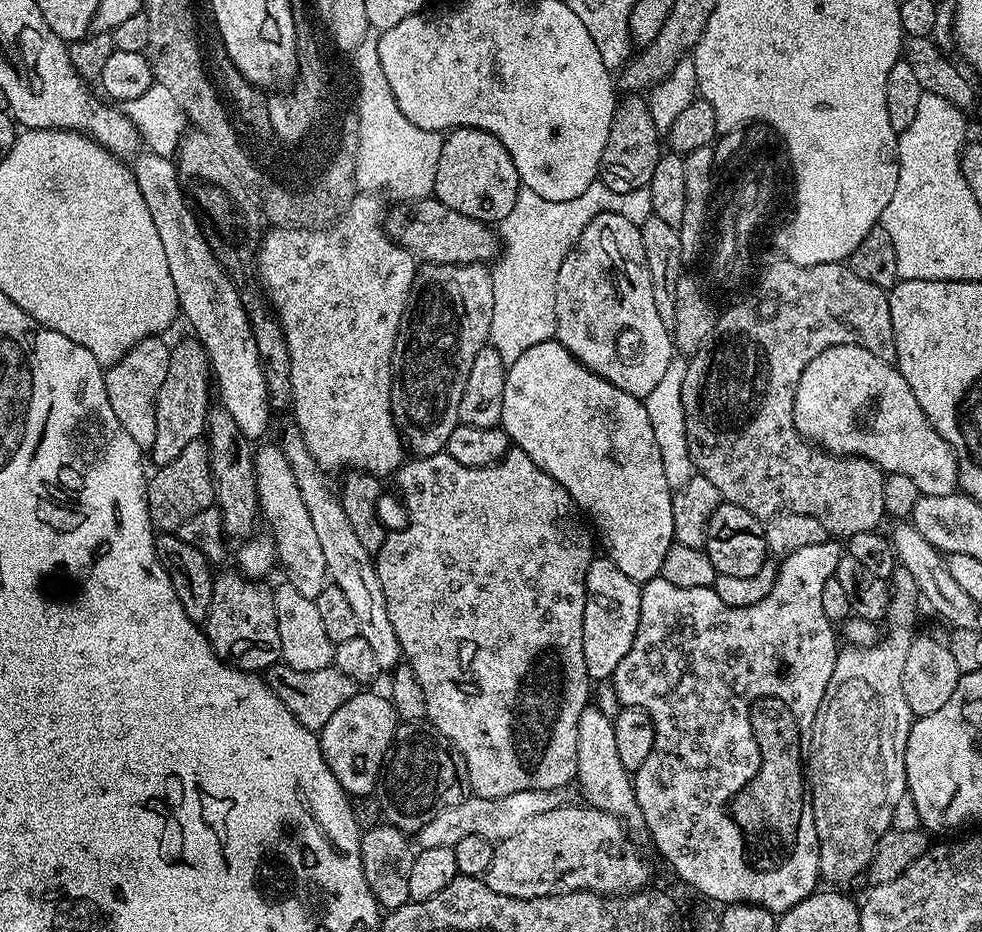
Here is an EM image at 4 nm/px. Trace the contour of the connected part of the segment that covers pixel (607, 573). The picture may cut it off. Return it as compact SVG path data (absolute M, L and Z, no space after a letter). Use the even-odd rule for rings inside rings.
M597 555L590 562L590 570L586 574L586 610L582 620L582 654L586 654L586 670L589 676L595 672L605 672L611 677L612 671L626 658L626 654L634 646L634 634L638 630L638 614L642 606L640 597L641 585L634 578L626 578L618 566L608 559L607 555Z

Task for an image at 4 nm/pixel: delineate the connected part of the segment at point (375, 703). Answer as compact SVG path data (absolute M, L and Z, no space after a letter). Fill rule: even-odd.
M352 694L348 701L342 702L334 710L329 720L325 722L323 728L319 730L318 741L321 756L326 766L334 774L334 778L338 778L338 782L344 787L344 791L348 793L349 797L368 796L371 792L373 795L377 791L378 782L372 779L372 776L378 780L380 779L385 759L390 751L390 746L385 744L384 740L387 740L391 745L392 741L388 739L388 732L394 735L396 733L397 723L398 717L396 710L393 708L391 699L387 695L358 696L358 694Z

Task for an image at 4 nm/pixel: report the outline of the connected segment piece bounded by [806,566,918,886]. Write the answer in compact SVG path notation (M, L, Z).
M901 566L896 570L892 580L890 576L894 598L887 601L888 633L885 636L883 633L882 638L867 647L844 646L837 651L834 674L830 674L830 682L826 682L826 692L822 694L806 736L806 784L810 789L816 843L820 845L820 875L825 881L833 880L836 886L844 886L840 884L856 880L859 876L861 879L867 873L874 850L893 827L895 808L908 791L904 755L914 717L910 706L906 706L906 694L902 694L902 670L914 639L912 623L916 620L918 593L910 573Z

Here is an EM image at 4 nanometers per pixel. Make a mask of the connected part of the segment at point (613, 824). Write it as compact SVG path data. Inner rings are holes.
M561 806L530 818L513 836L507 836L493 847L492 861L486 873L487 884L498 894L519 900L544 898L560 876L579 868L596 871L595 891L600 894L631 894L643 889L648 868L628 841L629 833L608 812L591 806Z

